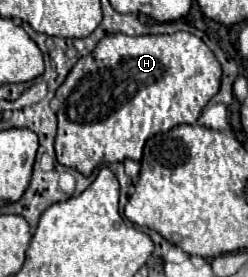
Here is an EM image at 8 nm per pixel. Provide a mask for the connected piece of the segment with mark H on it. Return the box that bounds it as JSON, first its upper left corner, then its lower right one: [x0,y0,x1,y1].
[56,32,222,176]

